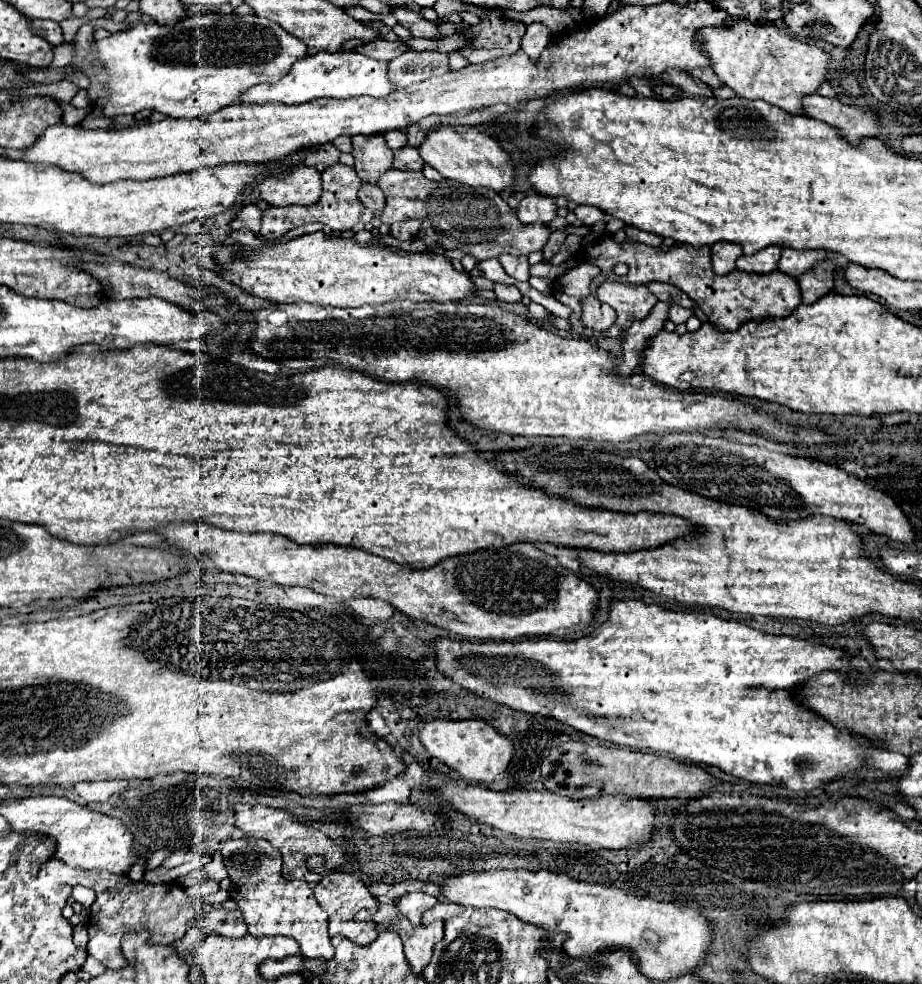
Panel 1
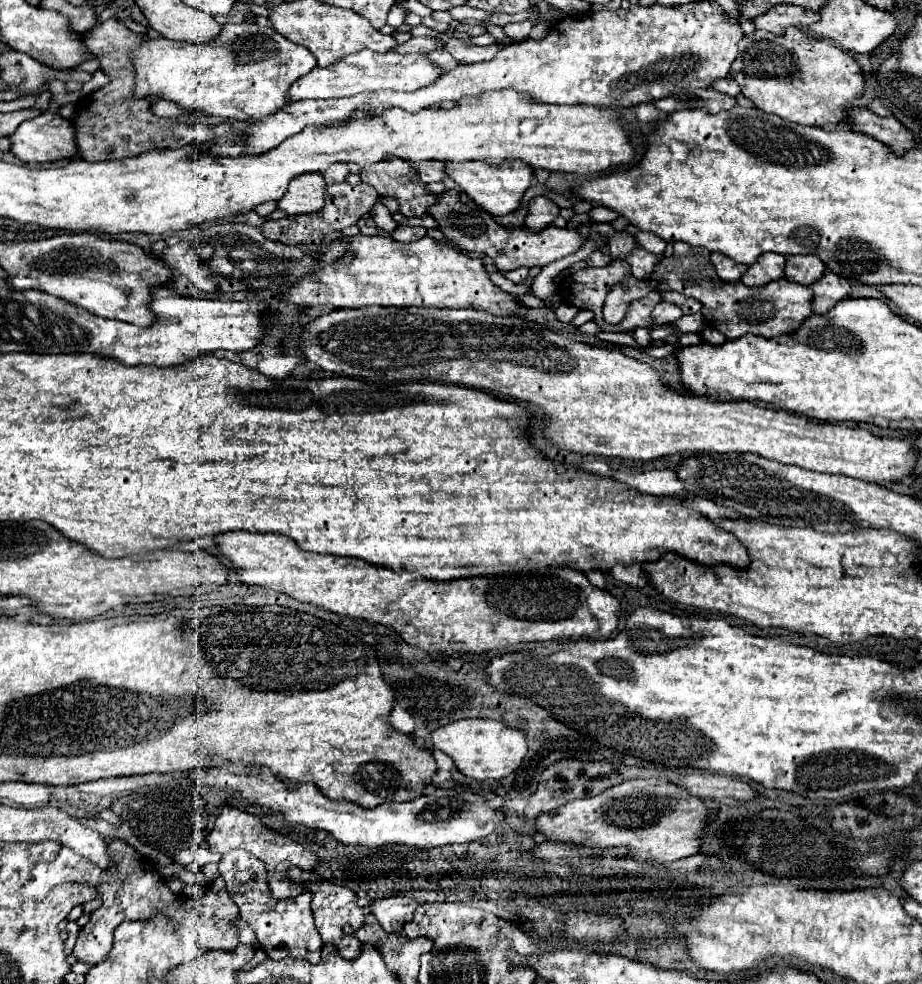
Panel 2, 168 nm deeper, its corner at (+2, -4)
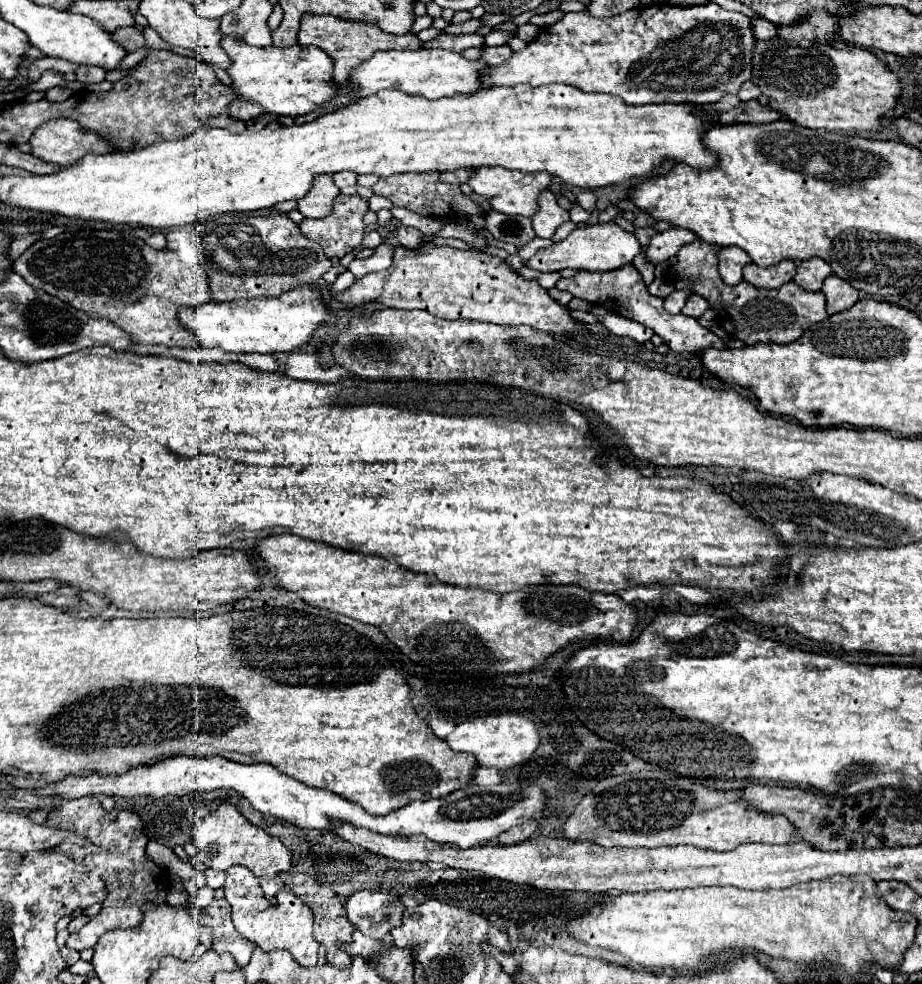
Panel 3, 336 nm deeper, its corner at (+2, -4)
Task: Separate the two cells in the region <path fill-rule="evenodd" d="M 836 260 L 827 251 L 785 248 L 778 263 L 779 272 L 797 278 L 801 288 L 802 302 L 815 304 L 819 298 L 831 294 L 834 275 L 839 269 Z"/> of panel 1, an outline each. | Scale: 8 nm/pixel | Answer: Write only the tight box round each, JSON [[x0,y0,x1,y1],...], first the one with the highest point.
[[778,248,828,278],[797,255,839,304]]

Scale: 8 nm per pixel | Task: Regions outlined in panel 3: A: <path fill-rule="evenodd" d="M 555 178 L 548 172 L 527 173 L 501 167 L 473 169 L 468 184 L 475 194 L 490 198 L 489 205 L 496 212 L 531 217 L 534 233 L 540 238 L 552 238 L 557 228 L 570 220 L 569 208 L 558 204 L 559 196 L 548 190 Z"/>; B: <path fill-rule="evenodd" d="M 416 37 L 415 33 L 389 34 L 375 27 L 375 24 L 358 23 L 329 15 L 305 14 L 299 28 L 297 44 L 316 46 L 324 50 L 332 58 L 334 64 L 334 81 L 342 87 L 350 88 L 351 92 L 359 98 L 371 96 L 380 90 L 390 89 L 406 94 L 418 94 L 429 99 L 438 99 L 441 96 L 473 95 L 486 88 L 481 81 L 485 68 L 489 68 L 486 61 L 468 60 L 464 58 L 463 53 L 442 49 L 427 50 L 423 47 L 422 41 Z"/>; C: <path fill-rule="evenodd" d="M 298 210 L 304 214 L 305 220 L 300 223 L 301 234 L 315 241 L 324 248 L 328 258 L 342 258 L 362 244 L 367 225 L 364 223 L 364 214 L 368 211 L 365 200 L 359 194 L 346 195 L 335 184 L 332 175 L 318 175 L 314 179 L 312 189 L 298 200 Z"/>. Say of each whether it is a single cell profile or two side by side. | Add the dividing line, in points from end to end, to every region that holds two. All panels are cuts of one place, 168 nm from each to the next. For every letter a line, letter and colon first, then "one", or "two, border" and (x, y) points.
A: two, border (547, 189), (538, 196), (538, 208), (531, 217)
B: two, border (423, 47), (414, 50), (388, 49), (376, 51), (349, 73), (348, 83), (350, 87)
C: two, border (342, 192), (335, 198), (333, 207), (327, 215), (318, 218), (305, 218)

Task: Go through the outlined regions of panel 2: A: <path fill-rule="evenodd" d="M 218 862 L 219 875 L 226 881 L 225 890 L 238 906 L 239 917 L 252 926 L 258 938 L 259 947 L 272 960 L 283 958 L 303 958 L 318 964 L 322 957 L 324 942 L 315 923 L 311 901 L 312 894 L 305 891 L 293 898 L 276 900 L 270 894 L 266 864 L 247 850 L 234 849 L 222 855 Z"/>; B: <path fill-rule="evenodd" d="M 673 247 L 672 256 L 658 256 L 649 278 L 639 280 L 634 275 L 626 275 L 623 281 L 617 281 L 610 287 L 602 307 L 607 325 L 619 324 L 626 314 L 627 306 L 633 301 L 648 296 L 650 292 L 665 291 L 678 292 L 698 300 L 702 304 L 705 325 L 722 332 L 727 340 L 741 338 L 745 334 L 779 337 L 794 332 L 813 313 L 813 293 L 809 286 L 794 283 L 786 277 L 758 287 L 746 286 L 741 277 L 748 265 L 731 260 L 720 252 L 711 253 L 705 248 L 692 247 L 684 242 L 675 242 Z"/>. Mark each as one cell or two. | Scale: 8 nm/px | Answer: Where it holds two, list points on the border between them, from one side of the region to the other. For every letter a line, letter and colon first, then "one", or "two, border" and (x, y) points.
A: one
B: two, border (711, 253), (711, 264), (720, 279), (727, 282), (740, 281)

